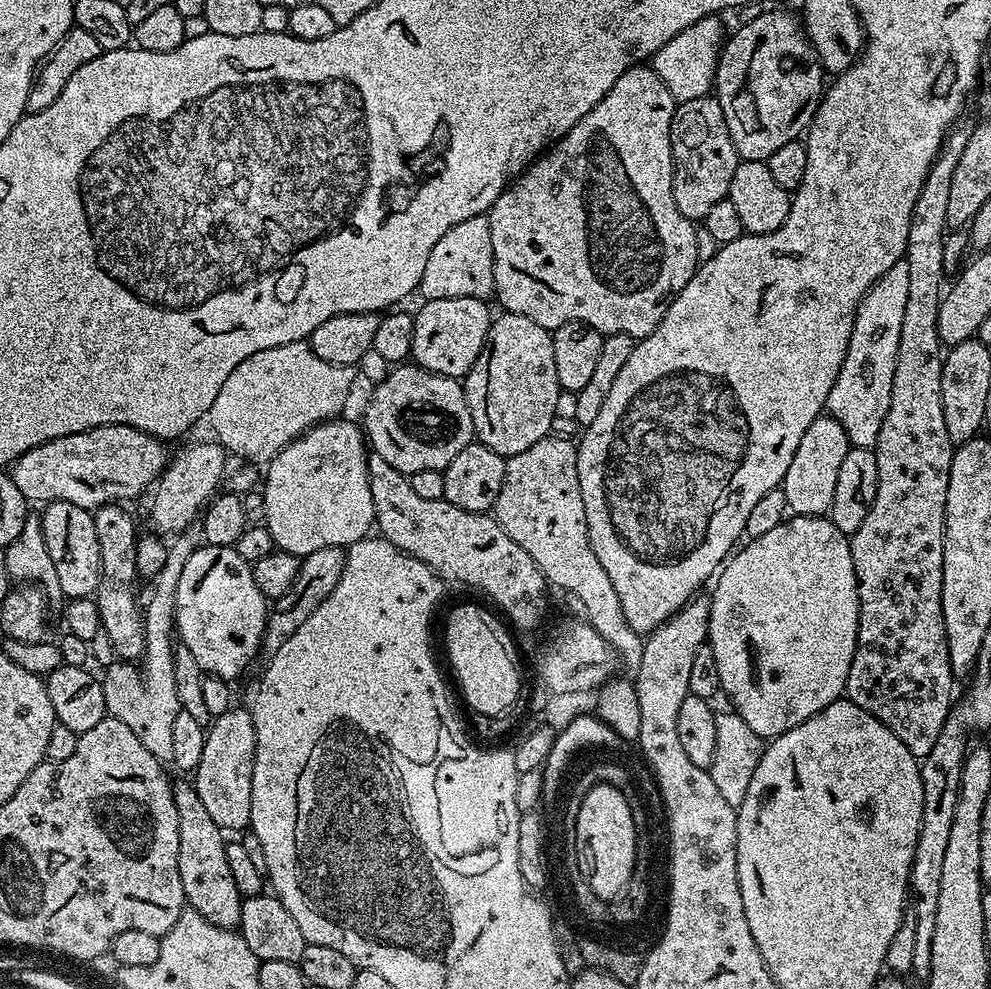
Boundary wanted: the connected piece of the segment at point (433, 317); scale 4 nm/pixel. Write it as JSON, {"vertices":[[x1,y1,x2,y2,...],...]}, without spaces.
{"vertices":[[438,298,424,300,420,309,414,312,414,342,411,359,419,367,430,370,434,374,463,378,474,366,478,354,488,337,488,327,492,324,493,313,488,313,488,304,478,298]]}

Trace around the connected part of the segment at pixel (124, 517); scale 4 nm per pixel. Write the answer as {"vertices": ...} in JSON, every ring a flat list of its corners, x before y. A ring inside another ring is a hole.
{"vertices":[[119,503,104,504,94,512,94,534,98,534,98,554,102,554,100,567,100,585,96,588,95,602,100,615,100,627,103,635,108,635,108,644,117,652,119,659,124,662,139,661,144,655,144,613,142,604,136,601,136,580,140,576,138,558,136,557,136,538,138,529,127,512,127,507]]}

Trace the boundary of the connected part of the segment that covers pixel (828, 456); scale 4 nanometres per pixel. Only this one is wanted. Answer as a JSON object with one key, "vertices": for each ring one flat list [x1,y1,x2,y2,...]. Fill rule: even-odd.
{"vertices":[[822,414,802,434,794,458,790,458,790,470,786,470,782,485,786,494,789,513,798,516,824,516,831,513,834,502,834,485,838,483,838,469,849,450,846,430,836,419]]}

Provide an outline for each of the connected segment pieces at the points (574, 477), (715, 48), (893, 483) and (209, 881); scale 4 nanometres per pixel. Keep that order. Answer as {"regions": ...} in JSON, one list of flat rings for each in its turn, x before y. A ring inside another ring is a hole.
{"regions":[[[557,434,543,436,530,450,522,450,522,454,507,457,504,466,504,481,502,490,496,499,494,515,496,521,504,527,506,534,538,562,538,570,547,578,549,585,569,592,576,599,575,603,584,609,584,615,591,628,598,630,602,638,612,649,612,655,617,661,624,663,625,673,635,674,638,666,642,666,642,650,645,637,626,622,622,614,622,602,618,602,618,594,610,582,610,574,602,570,602,562,594,555,594,550,588,541,588,527,586,526,586,506,582,506,582,486,578,486,578,458,577,445,563,440]],[[719,15,707,16,694,26,686,26,682,34,674,34,666,46,650,57,650,66,666,82,666,90,677,102,685,104,694,98,702,98,713,91,716,79,716,63,720,61,720,49,724,47,726,31]],[[953,130,945,136,936,161,930,166,930,174,926,174,926,182,922,182,918,202,914,202,914,214,910,214,910,234,906,238,903,259,910,270,906,310,902,310,902,334,898,334,890,410,886,410,886,422,882,422,882,430,878,430,878,442,874,449,878,462,878,490,874,494,870,514,866,514,866,522,862,522,862,526,858,526,858,530,850,536,860,617,856,649,844,690,847,699,853,700,871,716,878,717,917,758,928,756,930,750,934,750,934,742,938,742,938,734,942,734,942,726,954,703,954,677,942,618,946,490,950,486,954,445,950,434,946,434,946,418,942,418,942,366,945,353,938,338,938,306,946,284,944,242,949,231,946,206,949,205,950,182,953,181,954,168,966,147,967,138,968,132,964,130]],[[176,780,172,786,174,806,178,806,178,878,182,878,182,890,187,907,202,914,214,926,236,930,240,927,240,901,238,886,234,886,234,874,230,874,230,862,226,862,225,833,210,818,202,798,198,798,195,783]]]}

